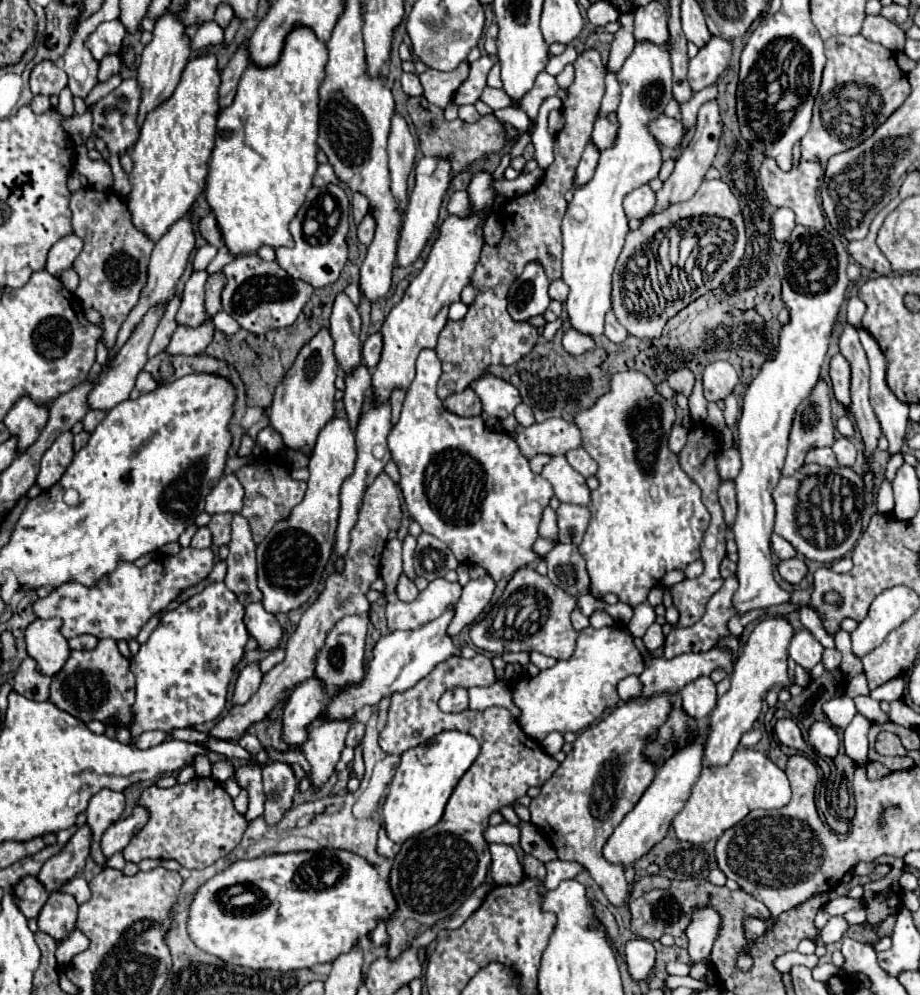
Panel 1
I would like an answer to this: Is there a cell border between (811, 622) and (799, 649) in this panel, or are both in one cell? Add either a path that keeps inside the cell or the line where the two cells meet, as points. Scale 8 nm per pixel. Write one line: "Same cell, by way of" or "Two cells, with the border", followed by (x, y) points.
Two cells, with the border (804, 629), (810, 631), (811, 635), (814, 635), (814, 638), (818, 640), (818, 642), (822, 644), (822, 646), (825, 649)

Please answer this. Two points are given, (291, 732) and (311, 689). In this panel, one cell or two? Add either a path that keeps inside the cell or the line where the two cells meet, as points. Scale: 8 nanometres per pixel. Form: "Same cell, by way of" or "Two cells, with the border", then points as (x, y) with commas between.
Same cell, by way of (300, 708)

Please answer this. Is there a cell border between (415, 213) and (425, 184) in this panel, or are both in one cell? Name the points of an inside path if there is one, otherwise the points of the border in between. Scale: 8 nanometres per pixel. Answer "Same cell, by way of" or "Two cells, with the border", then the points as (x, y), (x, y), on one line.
Same cell, by way of (422, 199)

